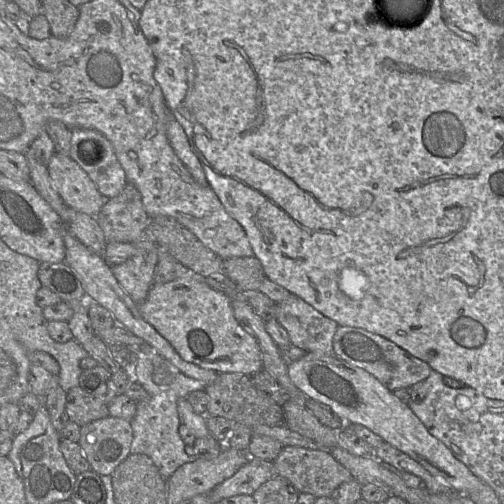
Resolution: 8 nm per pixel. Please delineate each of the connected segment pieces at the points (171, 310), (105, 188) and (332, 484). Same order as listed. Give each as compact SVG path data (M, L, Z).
M193 274L167 283L155 283L146 300L138 304L142 317L167 339L187 362L216 372L252 375L263 369L257 340L236 320L231 298L211 288L205 278Z
M72 129L69 156L88 174L106 199L119 195L128 183L112 143L97 130Z
M284 446L273 461L275 475L286 478L299 493L312 494L315 498L331 497L342 483L351 480L351 473L340 464L328 449Z

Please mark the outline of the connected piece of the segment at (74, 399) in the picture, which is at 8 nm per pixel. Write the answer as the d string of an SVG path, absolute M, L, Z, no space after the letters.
M80 386L73 387L67 392L66 413L69 420L80 426L110 415L108 405Z

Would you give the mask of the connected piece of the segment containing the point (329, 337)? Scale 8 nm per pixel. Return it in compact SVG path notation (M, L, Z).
M292 293L276 304L276 319L288 332L292 345L304 352L334 354L333 337L339 326L336 321Z

